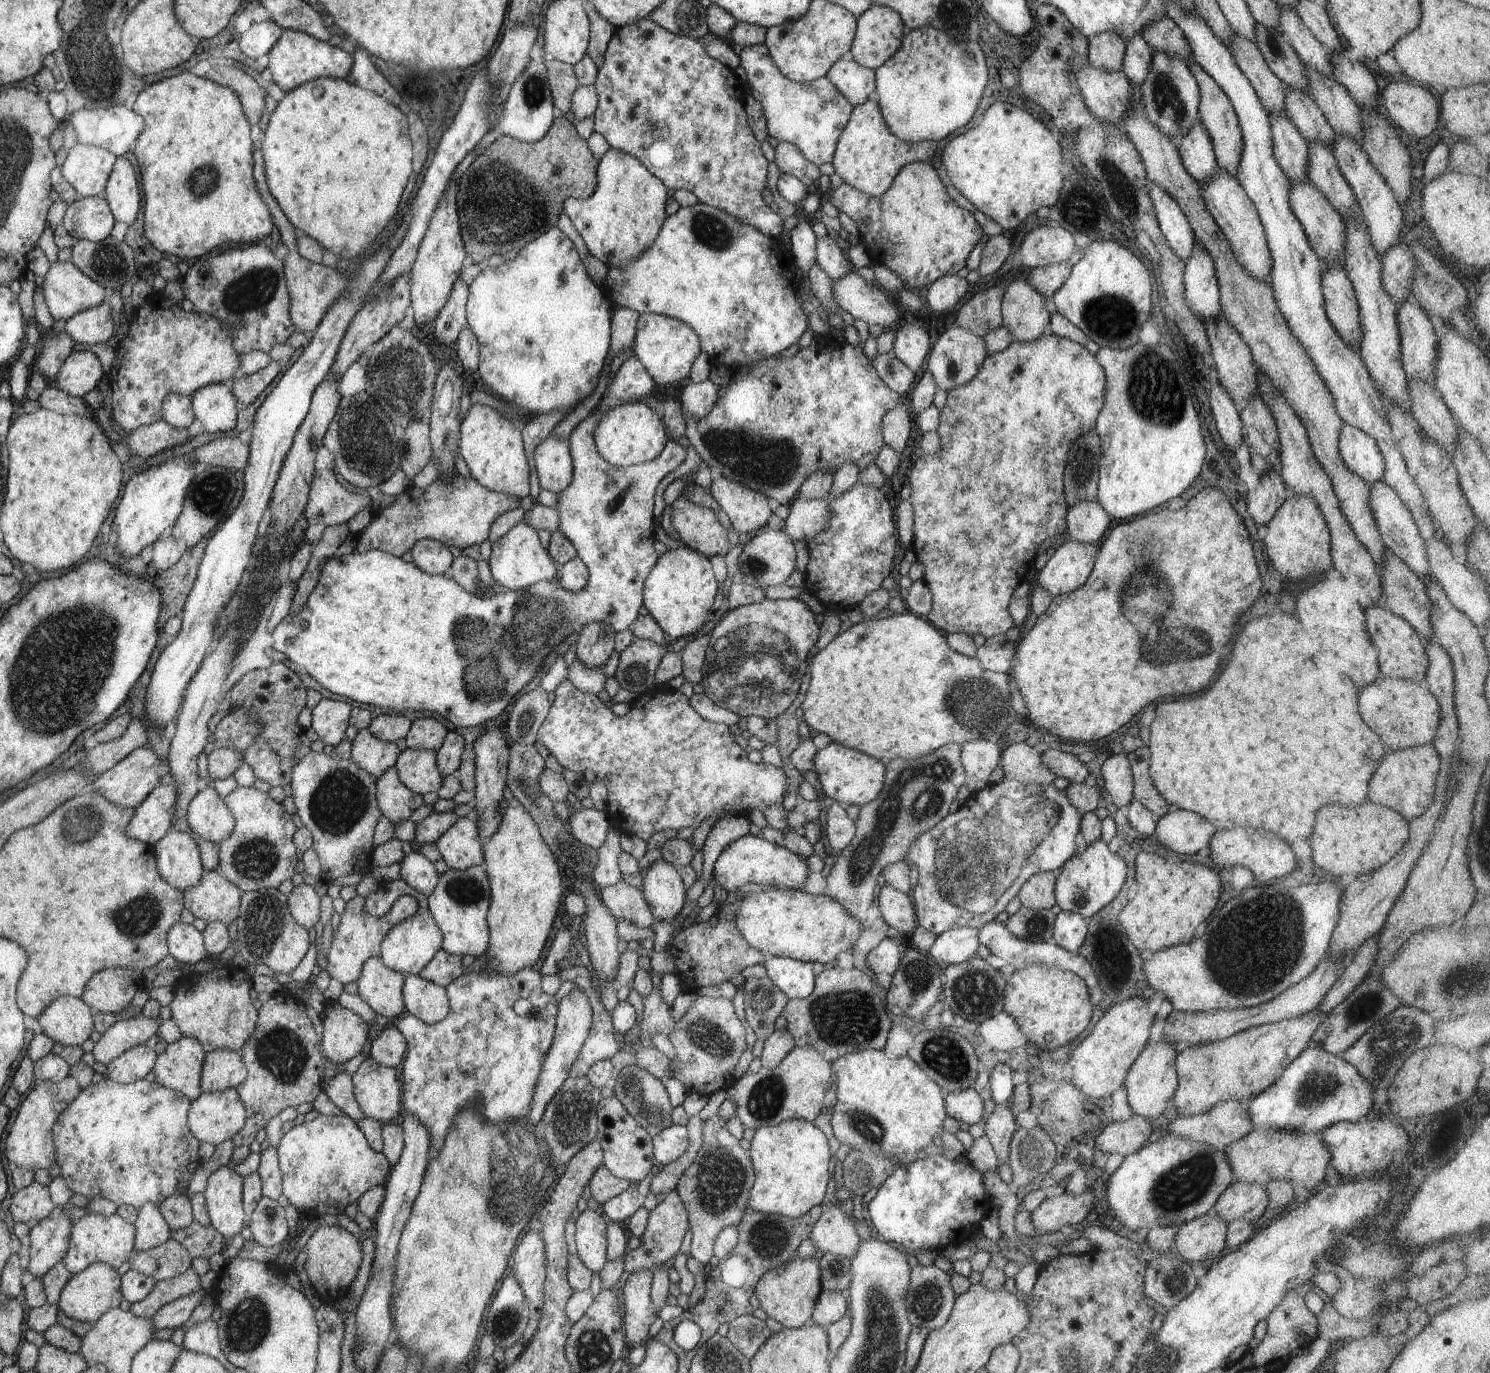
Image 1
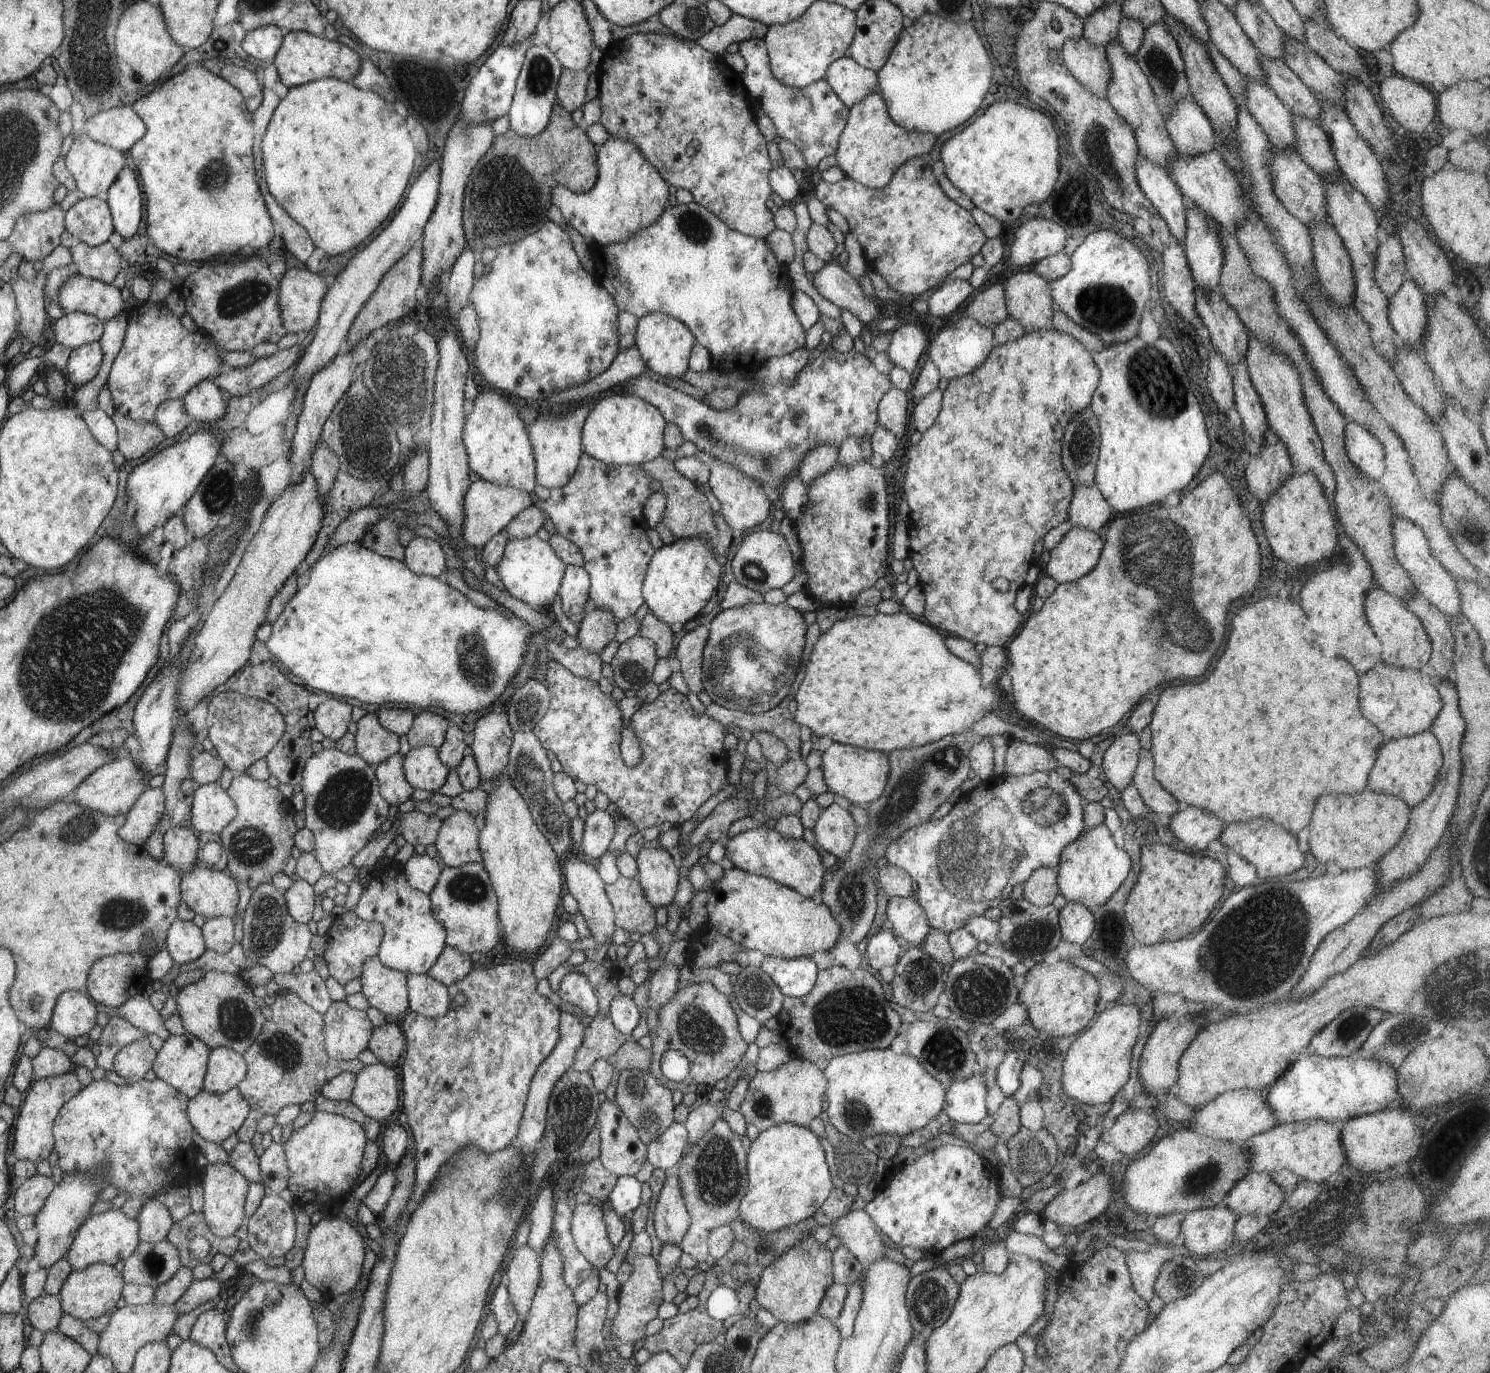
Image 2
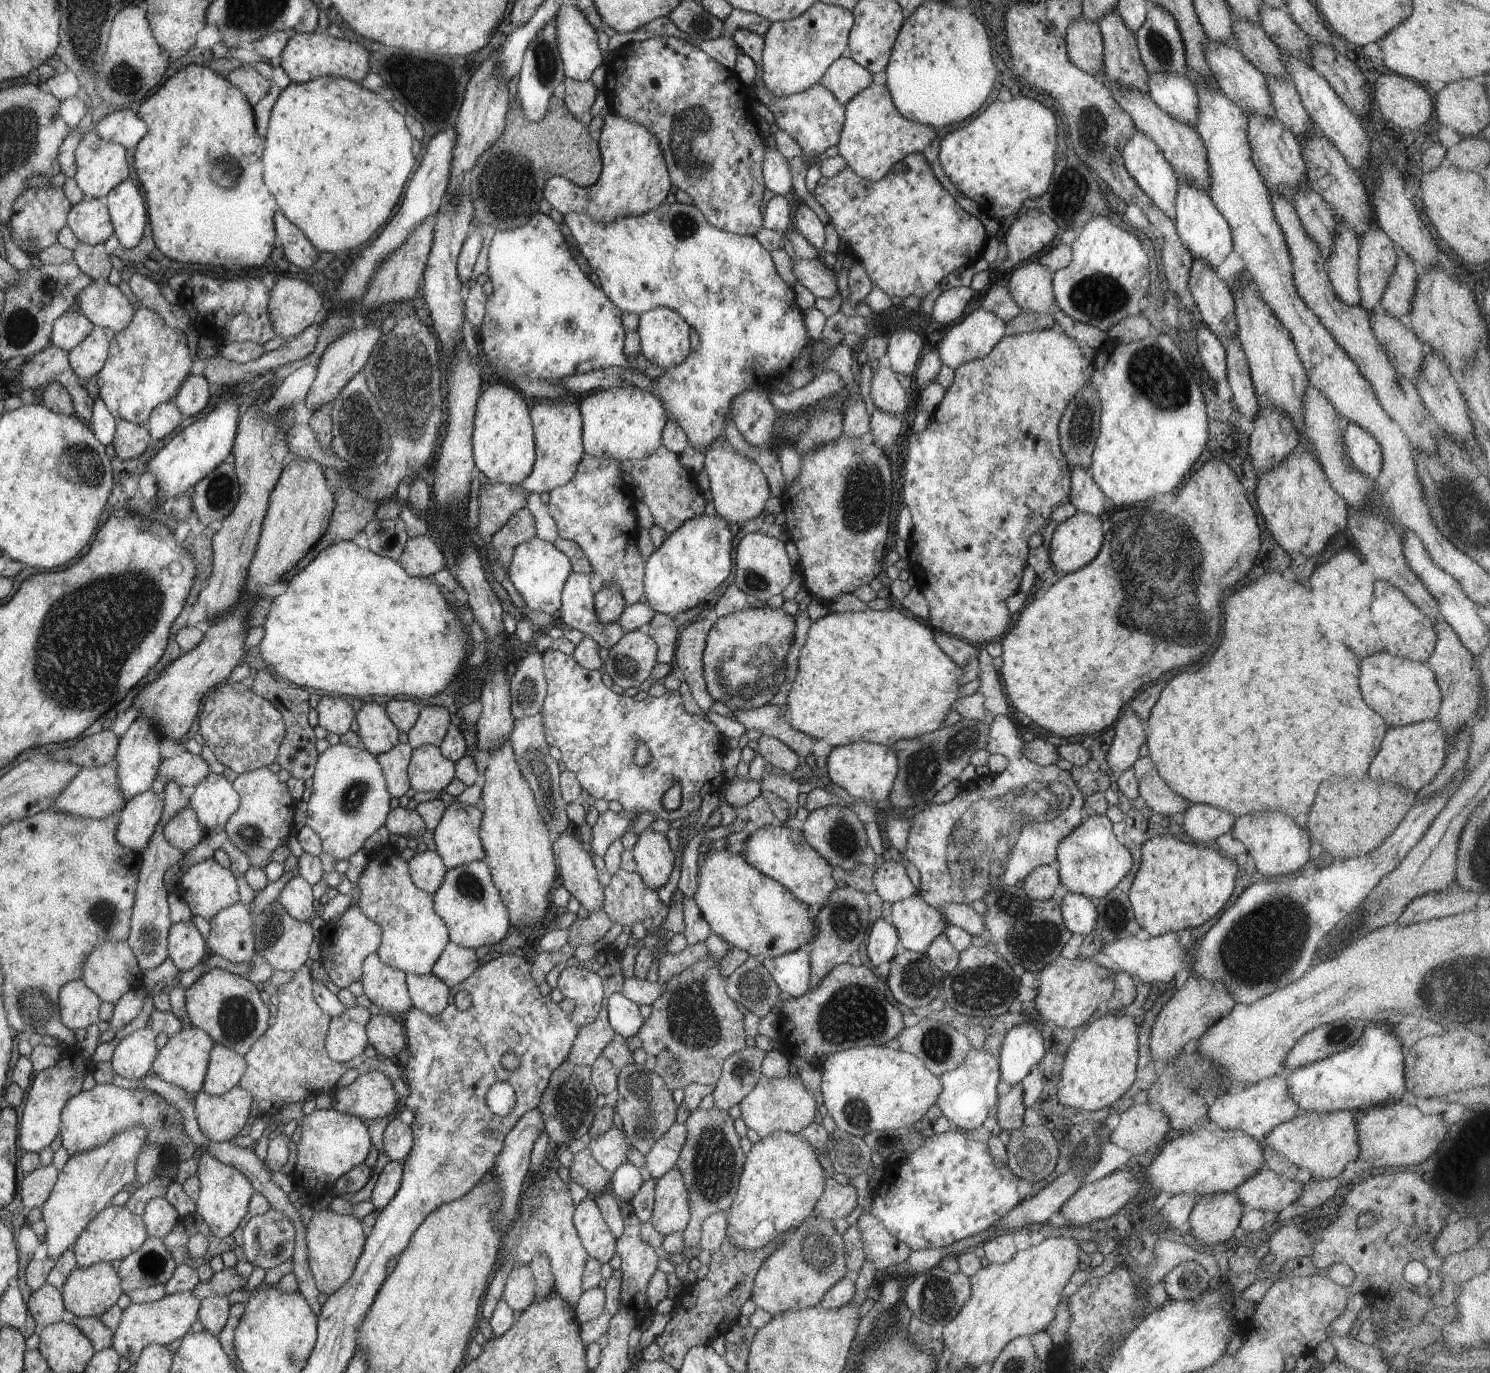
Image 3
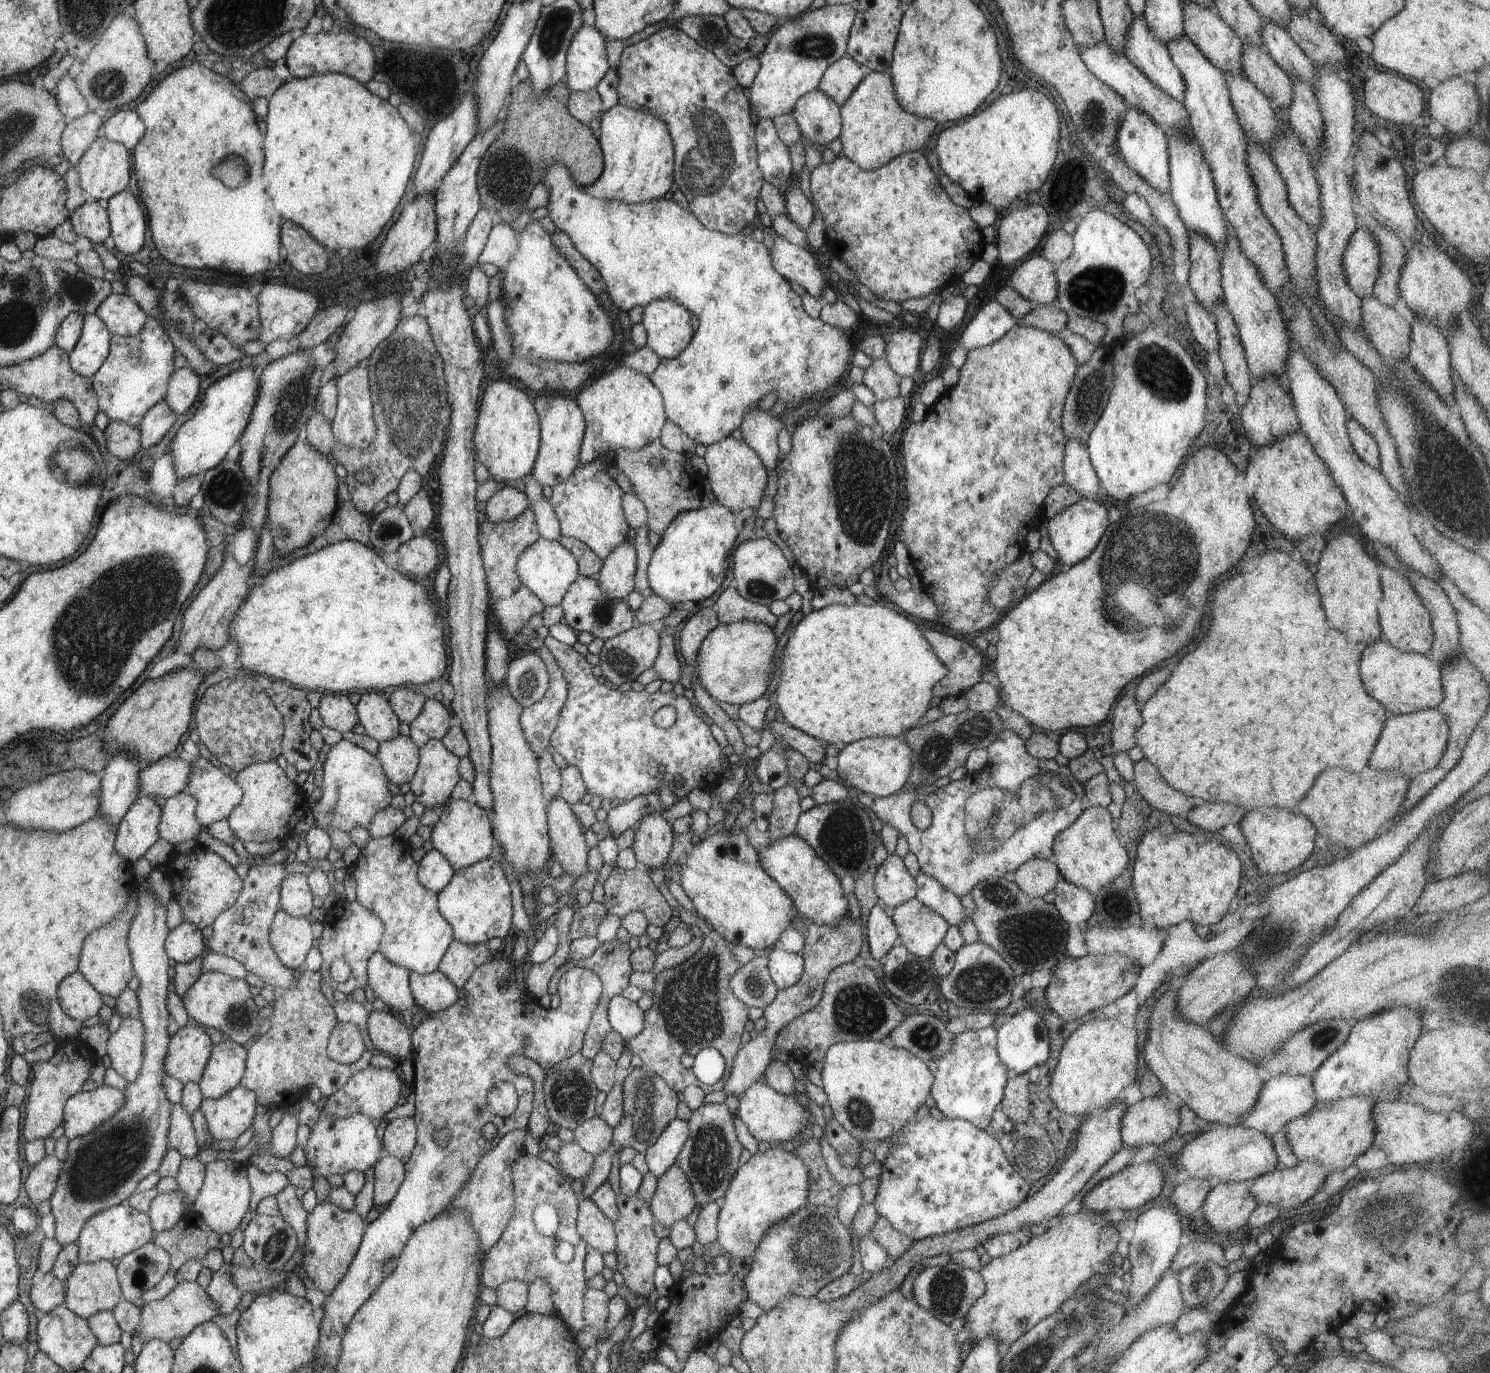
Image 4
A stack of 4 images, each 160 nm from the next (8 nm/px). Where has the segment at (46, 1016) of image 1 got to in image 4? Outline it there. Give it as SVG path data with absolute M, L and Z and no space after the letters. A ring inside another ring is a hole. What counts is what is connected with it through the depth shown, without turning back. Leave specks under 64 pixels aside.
M79 971L58 985L57 997L62 1010L70 1018L81 1023L96 1016L104 1004L97 989Z

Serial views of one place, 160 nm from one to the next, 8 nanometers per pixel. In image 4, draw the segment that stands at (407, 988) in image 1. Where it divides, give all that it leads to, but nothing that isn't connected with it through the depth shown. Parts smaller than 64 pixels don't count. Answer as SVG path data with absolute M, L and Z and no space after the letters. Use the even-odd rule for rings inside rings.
M438 970L425 975L411 972L409 983L415 1004L426 1013L444 1010L460 999L460 990Z

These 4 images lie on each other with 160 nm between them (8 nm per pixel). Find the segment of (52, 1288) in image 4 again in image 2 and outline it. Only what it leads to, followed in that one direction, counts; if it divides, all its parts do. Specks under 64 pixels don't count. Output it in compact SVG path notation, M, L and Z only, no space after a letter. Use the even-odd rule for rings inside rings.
M46 1292L33 1301L28 1301L26 1309L28 1322L42 1332L56 1331L60 1319L64 1316L59 1297Z

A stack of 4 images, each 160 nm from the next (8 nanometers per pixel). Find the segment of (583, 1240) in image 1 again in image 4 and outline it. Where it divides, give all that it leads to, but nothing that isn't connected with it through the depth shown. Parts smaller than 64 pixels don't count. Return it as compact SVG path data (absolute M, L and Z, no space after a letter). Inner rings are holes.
M590 1197L580 1202L578 1210L578 1222L576 1222L578 1234L584 1238L584 1242L590 1244L594 1250L606 1254L616 1250L616 1232L614 1223L594 1204Z

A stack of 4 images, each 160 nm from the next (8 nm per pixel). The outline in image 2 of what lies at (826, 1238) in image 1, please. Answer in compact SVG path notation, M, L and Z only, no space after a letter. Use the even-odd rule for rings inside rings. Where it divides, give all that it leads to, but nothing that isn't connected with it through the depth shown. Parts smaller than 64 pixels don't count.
M864 1209L850 1210L829 1225L833 1236L838 1236L840 1244L844 1245L858 1259L858 1262L860 1262L864 1269L867 1269L874 1261L886 1257L882 1253L883 1246L892 1246L881 1234Z

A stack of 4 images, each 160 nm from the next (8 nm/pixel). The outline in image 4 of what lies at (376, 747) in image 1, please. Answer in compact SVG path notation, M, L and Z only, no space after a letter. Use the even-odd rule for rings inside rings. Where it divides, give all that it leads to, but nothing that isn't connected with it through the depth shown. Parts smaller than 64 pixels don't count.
M367 691L357 703L358 716L361 717L361 724L364 726L366 735L379 743L394 740L399 735L398 727L401 721L397 713L393 711L386 692Z

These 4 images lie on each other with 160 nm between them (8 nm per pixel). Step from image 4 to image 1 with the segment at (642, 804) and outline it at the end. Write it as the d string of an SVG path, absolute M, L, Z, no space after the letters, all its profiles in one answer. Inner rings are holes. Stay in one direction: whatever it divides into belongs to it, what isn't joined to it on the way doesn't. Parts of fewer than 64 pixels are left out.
M582 808L572 811L567 823L569 824L572 836L576 840L597 850L606 840L611 826L609 819L610 817L605 811L599 811L596 808Z

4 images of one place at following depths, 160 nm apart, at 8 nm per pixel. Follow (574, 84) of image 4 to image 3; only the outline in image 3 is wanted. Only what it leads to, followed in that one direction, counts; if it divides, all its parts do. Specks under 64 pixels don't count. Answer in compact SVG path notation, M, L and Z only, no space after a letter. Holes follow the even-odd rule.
M562 5L555 17L557 49L564 61L565 76L587 81L603 64L603 50L598 48L598 34L585 13L576 5Z

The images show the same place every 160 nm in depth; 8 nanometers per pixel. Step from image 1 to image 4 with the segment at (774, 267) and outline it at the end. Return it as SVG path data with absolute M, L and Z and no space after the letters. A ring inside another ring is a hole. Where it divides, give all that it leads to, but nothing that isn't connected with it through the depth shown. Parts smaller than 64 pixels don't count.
M558 162L549 164L547 174L540 183L544 183L548 187L548 191L550 191L547 209L552 222L557 226L557 230L567 233L578 250L597 267L597 271L601 273L601 277L605 281L605 290L617 308L628 312L632 311L634 307L644 308L652 303L653 300L672 299L684 308L689 309L692 315L698 318L697 334L693 336L689 346L675 359L661 359L660 366L649 376L664 397L668 421L674 421L674 424L677 424L697 445L713 445L730 436L733 430L741 426L746 411L758 406L762 396L766 396L769 392L776 393L777 398L784 401L786 408L792 412L804 400L808 400L812 394L829 390L832 386L836 387L840 384L840 380L845 378L846 365L852 360L850 350L855 347L854 334L845 332L841 328L830 326L820 319L814 319L804 311L801 296L792 289L792 286L781 274L778 274L771 259L771 252L764 243L758 242L749 234L727 235L718 231L711 231L698 220L698 217L689 208L682 208L677 202L672 202L672 200L664 197L658 200L652 199L646 203L628 204L617 200L602 200L590 196L584 188L579 187L573 180L567 166Z

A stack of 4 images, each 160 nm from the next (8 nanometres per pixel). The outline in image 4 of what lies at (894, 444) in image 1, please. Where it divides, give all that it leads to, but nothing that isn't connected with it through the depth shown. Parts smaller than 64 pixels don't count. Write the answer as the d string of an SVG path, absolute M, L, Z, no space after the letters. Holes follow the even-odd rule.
M885 358L874 359L865 370L863 383L874 393L877 400L894 400L901 396L900 379L901 376L890 368Z

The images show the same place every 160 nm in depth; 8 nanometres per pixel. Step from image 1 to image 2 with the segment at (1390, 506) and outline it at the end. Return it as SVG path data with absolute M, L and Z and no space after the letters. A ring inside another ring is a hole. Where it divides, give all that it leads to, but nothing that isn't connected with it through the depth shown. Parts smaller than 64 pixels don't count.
M1394 514L1391 531L1394 535L1393 545L1396 560L1411 576L1416 591L1421 593L1426 600L1429 600L1448 618L1461 613L1460 593L1458 592L1455 578L1434 558L1424 531L1417 524L1396 517L1396 514Z

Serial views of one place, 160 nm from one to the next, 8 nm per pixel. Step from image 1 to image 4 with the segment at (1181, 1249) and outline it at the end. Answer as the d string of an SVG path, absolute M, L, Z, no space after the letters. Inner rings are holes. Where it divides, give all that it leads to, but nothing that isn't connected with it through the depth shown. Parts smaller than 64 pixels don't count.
M1216 1182L1203 1200L1198 1216L1216 1232L1240 1230L1259 1205L1249 1185L1249 1182Z

